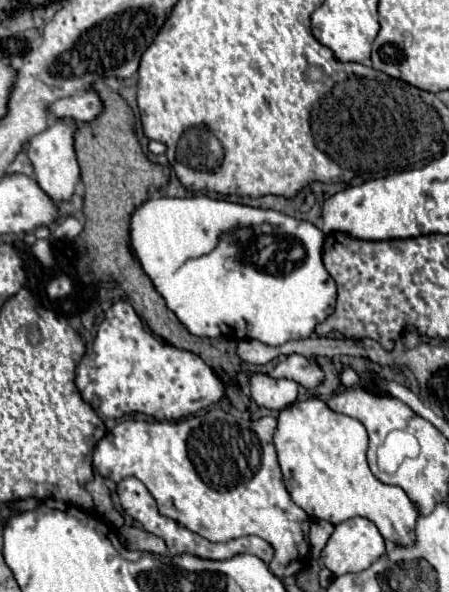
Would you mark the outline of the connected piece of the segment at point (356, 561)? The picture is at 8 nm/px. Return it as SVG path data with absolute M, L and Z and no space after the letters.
M353 517L335 527L327 547L321 553L321 559L323 559L325 567L331 569L335 575L345 575L345 573L365 571L383 553L385 553L385 539L381 537L379 529L365 517Z

